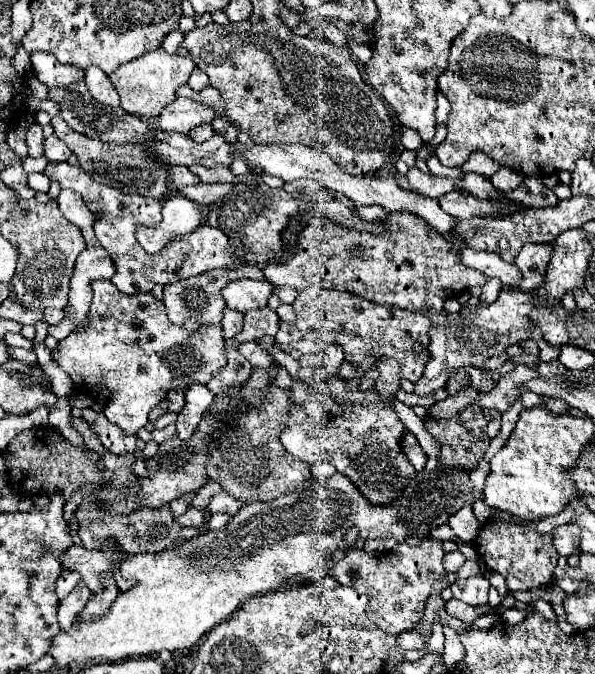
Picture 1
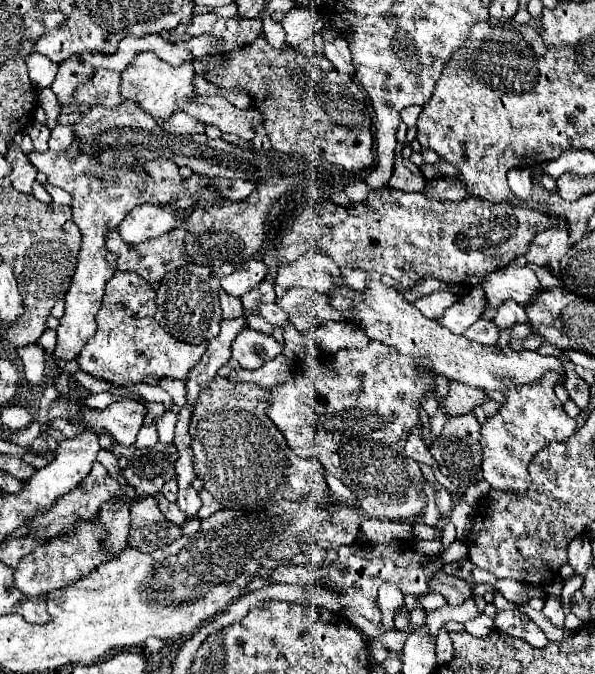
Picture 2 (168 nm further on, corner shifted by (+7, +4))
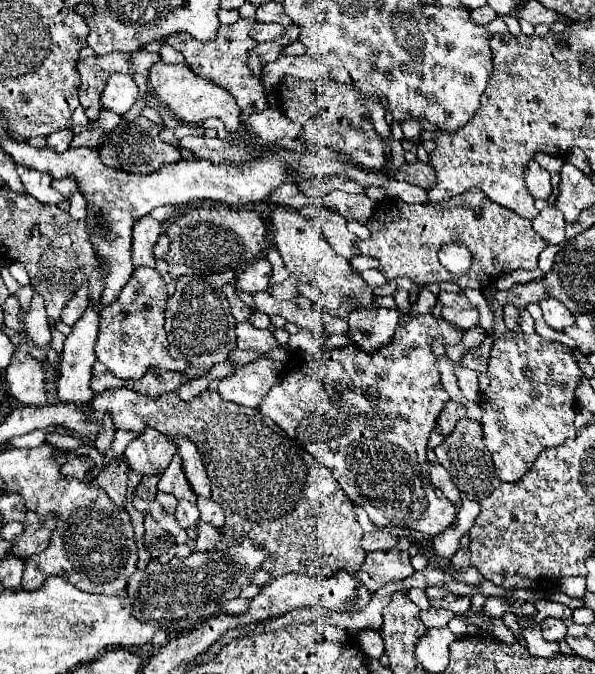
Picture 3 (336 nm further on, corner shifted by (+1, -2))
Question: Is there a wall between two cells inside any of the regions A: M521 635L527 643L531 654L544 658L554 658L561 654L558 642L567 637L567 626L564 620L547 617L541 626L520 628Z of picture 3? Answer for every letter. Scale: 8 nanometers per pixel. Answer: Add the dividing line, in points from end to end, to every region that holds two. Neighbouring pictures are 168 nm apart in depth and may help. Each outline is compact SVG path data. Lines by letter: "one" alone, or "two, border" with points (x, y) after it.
A: two, border (541, 626), (543, 638), (548, 641), (555, 640), (557, 642)

